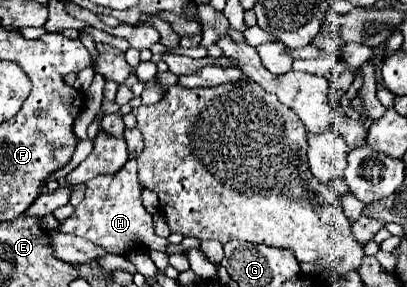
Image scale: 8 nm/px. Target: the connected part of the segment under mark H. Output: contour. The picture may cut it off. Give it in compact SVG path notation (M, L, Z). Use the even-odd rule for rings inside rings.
M129 159L123 169L115 175L97 175L85 183L85 197L75 207L73 215L59 221L59 231L89 239L91 243L103 247L111 255L123 255L131 249L165 251L169 241L155 235L153 219L141 203L141 185L137 181L137 159Z

